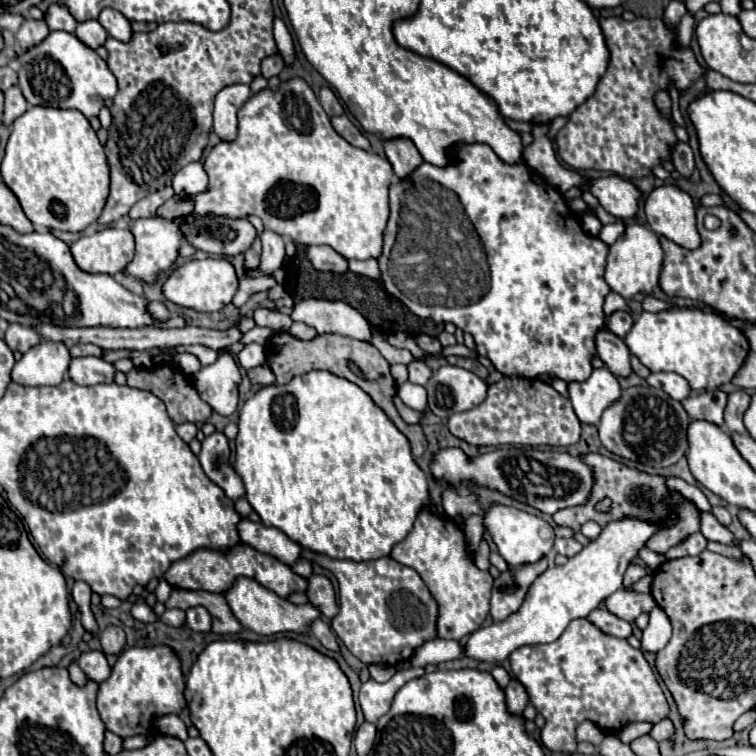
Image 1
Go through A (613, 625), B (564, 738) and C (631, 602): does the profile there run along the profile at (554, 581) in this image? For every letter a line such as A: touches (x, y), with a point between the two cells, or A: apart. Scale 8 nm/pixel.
A: touches (594, 609)
B: touches (548, 642)
C: touches (612, 594)

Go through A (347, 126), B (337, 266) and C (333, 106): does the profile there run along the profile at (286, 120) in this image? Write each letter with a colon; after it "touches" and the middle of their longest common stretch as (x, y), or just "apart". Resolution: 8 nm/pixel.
A: touches (346, 139)
B: touches (330, 247)
C: touches (322, 106)

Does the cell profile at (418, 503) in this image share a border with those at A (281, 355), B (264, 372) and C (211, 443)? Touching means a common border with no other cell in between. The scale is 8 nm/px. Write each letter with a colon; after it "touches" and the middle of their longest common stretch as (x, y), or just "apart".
A: touches (362, 391)
B: touches (266, 385)
C: touches (238, 474)

